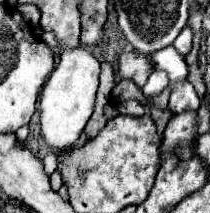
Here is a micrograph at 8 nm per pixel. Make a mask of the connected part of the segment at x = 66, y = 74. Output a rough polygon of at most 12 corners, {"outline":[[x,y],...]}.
{"outline":[[62,52],[40,92],[40,134],[70,150],[94,112],[100,62]]}

